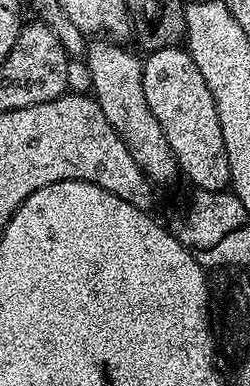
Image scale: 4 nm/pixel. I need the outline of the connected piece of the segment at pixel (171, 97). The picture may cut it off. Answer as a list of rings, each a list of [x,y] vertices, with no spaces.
[[[180,45],[165,47],[152,52],[144,59],[143,96],[147,96],[147,108],[159,120],[171,152],[175,152],[177,169],[185,174],[199,190],[223,190],[230,185],[227,148],[223,144],[223,128],[219,128],[219,112],[203,80],[203,72],[195,68],[188,49]]]

